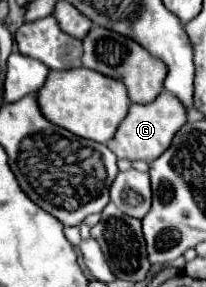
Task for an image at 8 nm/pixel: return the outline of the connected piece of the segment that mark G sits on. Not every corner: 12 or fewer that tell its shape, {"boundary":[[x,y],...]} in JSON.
{"boundary":[[164,91],[132,105],[108,143],[118,159],[154,161],[188,121]]}

